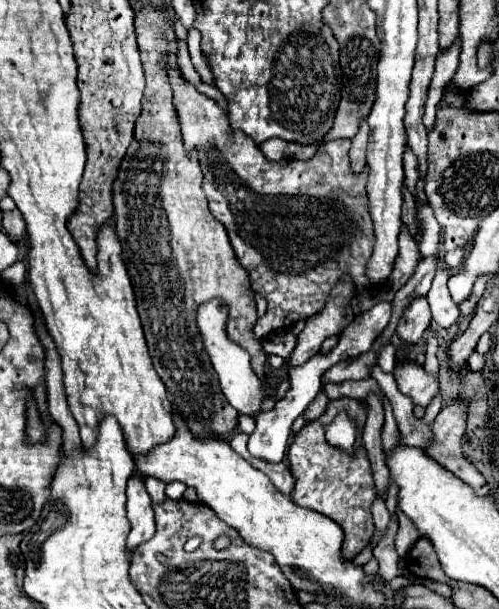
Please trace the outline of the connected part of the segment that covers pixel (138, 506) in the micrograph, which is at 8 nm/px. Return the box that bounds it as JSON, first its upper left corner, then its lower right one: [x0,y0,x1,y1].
[127,476,155,550]

